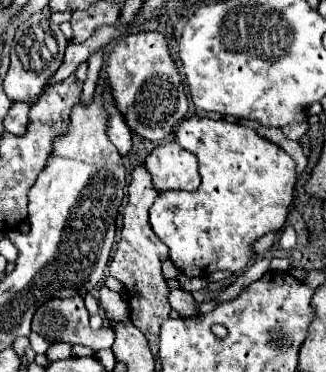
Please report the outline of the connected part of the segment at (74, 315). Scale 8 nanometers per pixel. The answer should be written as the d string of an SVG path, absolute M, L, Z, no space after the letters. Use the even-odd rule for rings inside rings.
M82 296L70 298L70 300L48 300L42 308L38 308L38 316L34 316L32 320L32 332L44 336L50 344L54 342L68 342L68 344L82 344L92 348L94 352L102 350L102 348L110 348L114 342L114 330L92 330L88 324L88 310L84 306ZM46 312L54 312L54 314L46 314Z

